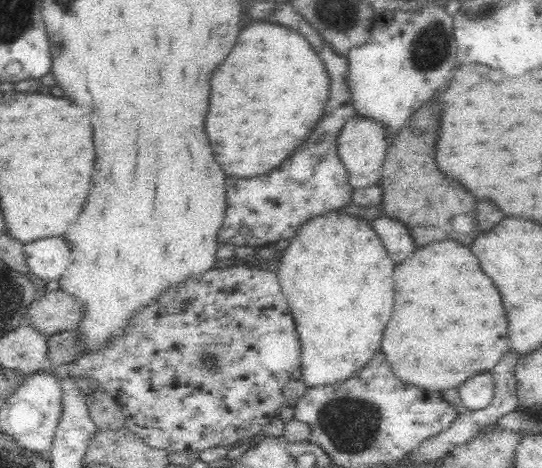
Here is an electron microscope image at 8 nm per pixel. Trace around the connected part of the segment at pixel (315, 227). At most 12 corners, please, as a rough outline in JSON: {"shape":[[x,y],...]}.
{"shape":[[339,210],[290,238],[275,273],[305,386],[382,350],[393,268]]}

